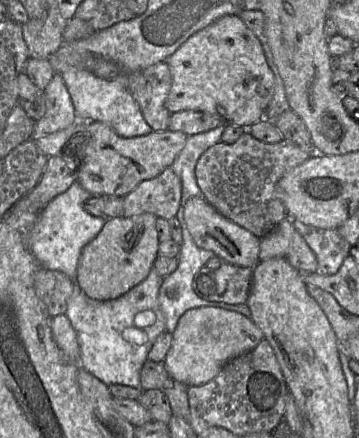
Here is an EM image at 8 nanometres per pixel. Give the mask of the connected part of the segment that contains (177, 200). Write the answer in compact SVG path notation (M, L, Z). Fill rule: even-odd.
M172 167L158 176L142 181L123 197L123 216L152 213L158 218L171 219L181 206L182 182Z

